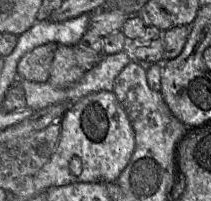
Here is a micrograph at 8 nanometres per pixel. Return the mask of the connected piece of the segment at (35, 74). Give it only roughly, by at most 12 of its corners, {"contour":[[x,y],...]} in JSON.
{"contour":[[49,42],[18,62],[17,78],[47,82],[58,45]]}

